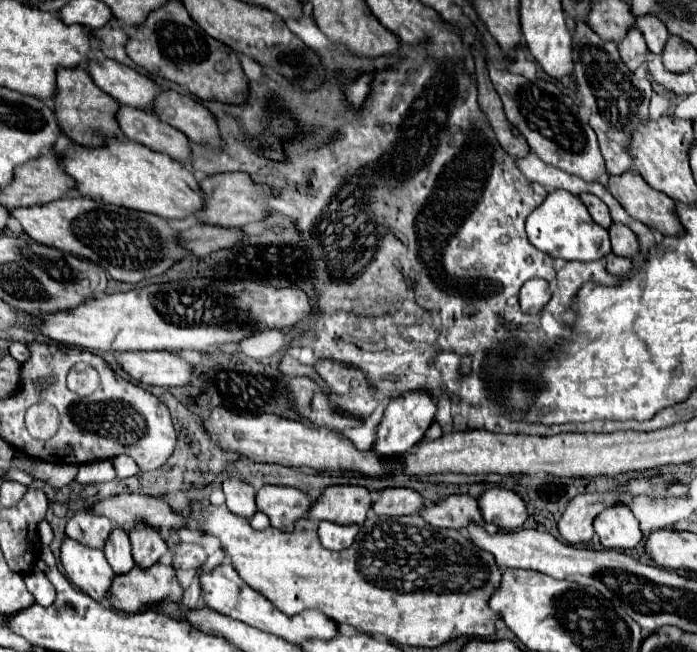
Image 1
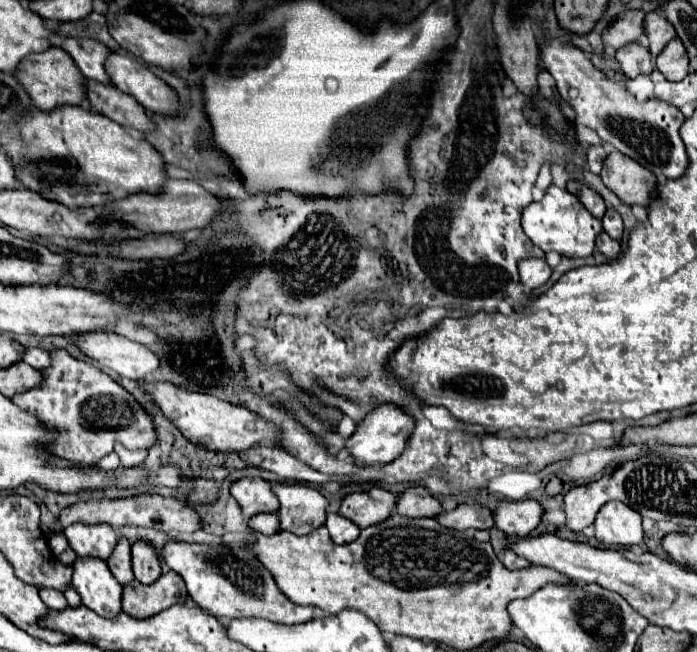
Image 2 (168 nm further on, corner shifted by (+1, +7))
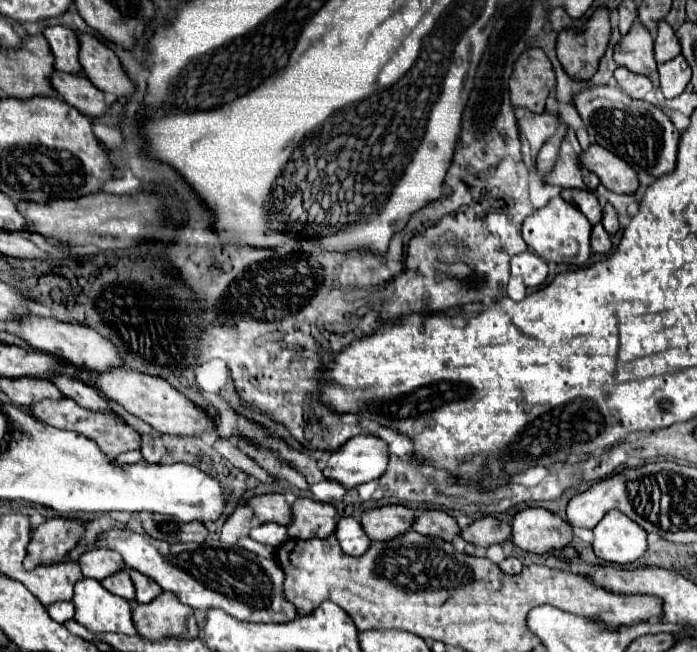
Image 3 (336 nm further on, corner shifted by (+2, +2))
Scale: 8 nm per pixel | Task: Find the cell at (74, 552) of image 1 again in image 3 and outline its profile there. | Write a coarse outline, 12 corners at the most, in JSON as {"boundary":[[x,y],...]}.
{"boundary":[[100,581],[74,585],[74,619],[92,633],[136,635],[130,605]]}

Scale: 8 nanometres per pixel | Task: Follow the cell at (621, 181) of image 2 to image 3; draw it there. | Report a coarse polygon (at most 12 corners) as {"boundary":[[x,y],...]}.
{"boundary":[[600,145],[582,153],[584,169],[614,193],[640,187],[636,171]]}

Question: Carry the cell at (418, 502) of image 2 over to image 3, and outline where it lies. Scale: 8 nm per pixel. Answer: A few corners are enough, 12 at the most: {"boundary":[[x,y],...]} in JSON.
{"boundary":[[424,509],[412,529],[422,535],[454,539],[454,517],[442,509]]}

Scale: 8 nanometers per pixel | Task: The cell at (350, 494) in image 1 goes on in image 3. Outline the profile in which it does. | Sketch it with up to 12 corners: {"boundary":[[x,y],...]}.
{"boundary":[[404,505],[366,509],[360,525],[370,539],[408,531],[416,511]]}

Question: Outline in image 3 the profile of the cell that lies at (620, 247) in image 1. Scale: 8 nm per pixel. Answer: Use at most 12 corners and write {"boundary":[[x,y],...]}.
{"boundary":[[610,203],[604,205],[602,225],[608,235],[618,231],[618,215]]}

